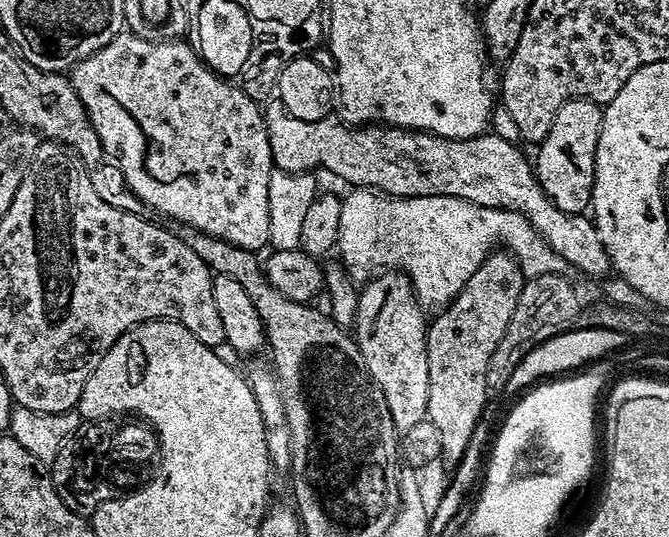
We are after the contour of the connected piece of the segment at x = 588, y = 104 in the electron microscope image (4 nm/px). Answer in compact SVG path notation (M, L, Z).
M567 100L554 114L554 122L546 138L538 145L537 152L540 153L534 156L536 181L551 204L566 214L578 216L589 211L594 186L596 147L603 117L601 105L592 100Z

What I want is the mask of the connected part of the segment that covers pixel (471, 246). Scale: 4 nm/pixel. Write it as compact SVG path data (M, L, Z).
M357 188L349 191L349 196L345 195L342 199L342 219L338 221L338 238L336 239L336 248L340 257L339 263L343 265L345 272L356 282L367 282L377 275L381 270L399 270L405 273L408 281L412 283L412 289L416 292L416 298L421 305L440 304L447 305L462 290L462 286L466 286L466 282L470 278L470 274L474 274L474 270L478 270L478 266L482 266L482 262L488 256L488 253L496 249L507 250L511 256L520 265L520 271L525 277L531 278L541 276L542 274L564 274L569 271L568 263L565 262L558 254L554 254L552 247L547 244L534 230L534 226L524 217L523 212L515 212L514 210L506 210L505 208L487 208L486 206L478 206L469 200L462 198L454 198L453 196L385 196L375 190L367 188Z

